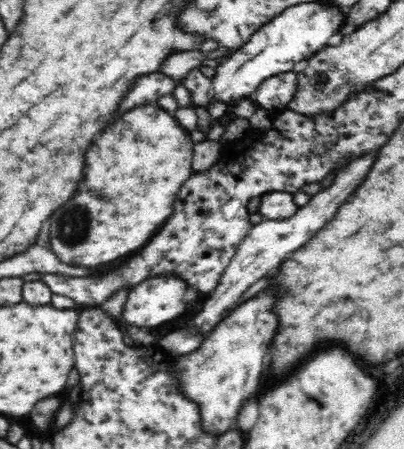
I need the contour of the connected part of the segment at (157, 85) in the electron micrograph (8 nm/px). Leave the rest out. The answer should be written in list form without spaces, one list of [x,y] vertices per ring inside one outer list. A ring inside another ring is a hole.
[[[158,72],[146,74],[134,84],[134,88],[130,88],[128,96],[122,98],[116,114],[124,114],[138,106],[154,104],[163,94],[172,93],[178,84],[180,82],[175,82],[161,72],[160,74]]]

